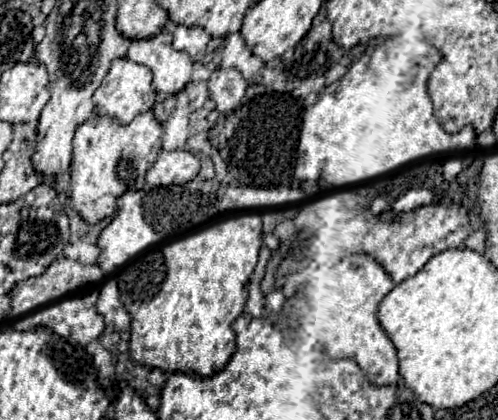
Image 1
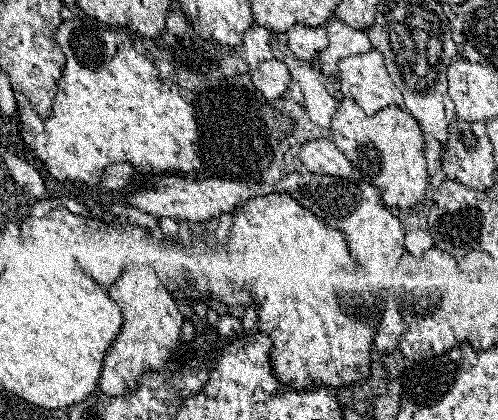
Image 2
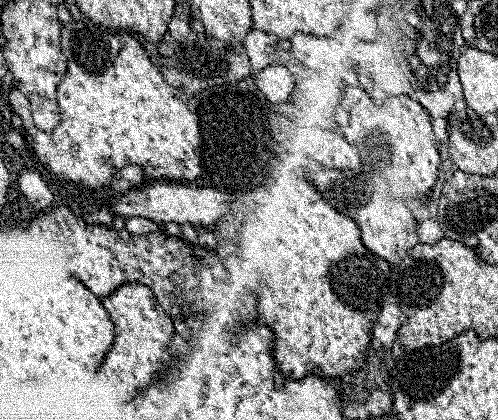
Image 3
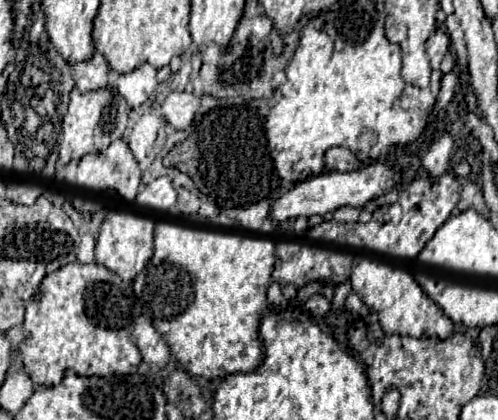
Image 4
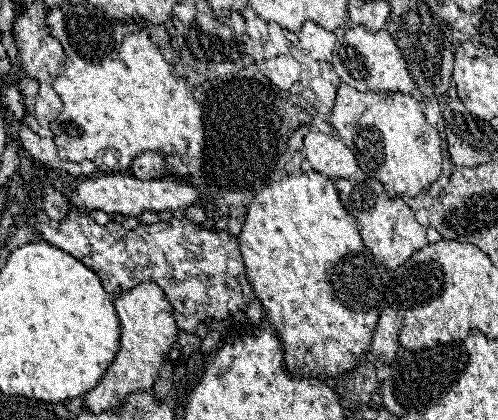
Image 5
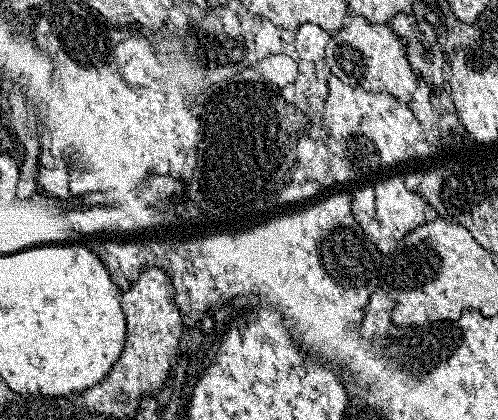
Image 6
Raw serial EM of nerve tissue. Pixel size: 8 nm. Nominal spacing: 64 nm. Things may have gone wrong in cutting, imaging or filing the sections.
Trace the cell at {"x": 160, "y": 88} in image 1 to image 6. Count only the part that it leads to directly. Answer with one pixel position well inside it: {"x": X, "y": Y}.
{"x": 376, "y": 5}

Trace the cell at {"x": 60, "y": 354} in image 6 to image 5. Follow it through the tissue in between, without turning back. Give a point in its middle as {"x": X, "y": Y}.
{"x": 48, "y": 331}

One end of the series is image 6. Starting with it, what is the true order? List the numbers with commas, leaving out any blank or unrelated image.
6, 5, 4, 3, 2, 1

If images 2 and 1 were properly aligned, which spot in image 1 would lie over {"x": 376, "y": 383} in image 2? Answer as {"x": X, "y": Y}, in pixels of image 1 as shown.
{"x": 124, "y": 364}

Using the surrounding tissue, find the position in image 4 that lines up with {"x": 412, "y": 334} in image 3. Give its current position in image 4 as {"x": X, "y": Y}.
{"x": 129, "y": 360}

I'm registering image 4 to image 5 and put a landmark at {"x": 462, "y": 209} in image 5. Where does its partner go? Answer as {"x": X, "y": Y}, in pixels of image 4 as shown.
{"x": 47, "y": 232}

